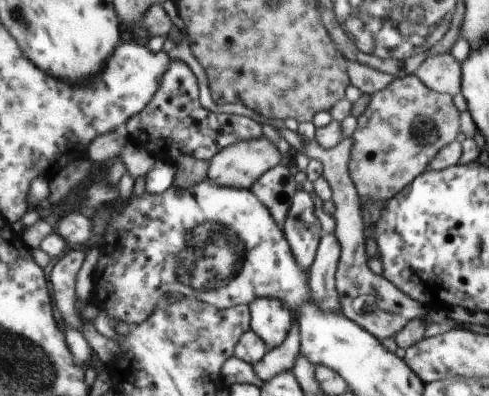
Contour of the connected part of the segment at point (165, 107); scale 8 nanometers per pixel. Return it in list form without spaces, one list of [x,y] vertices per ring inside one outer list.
[[[171,61],[169,70],[162,78],[159,90],[152,101],[140,113],[124,123],[129,140],[138,144],[156,160],[165,159],[168,149],[178,149],[182,155],[209,161],[214,154],[238,141],[263,137],[261,125],[248,117],[237,114],[206,111],[198,103],[196,77],[182,61]]]

